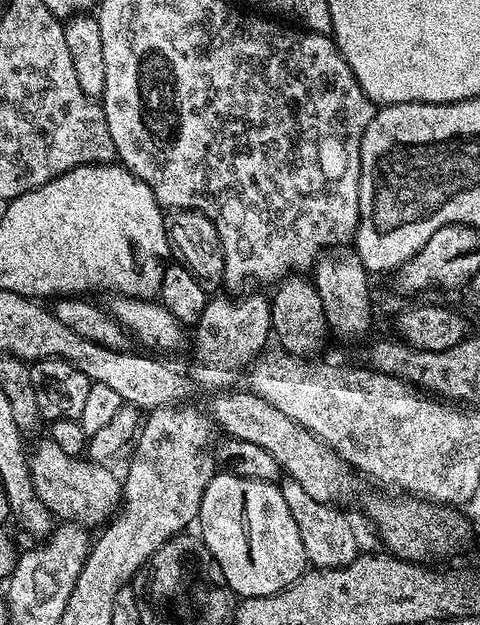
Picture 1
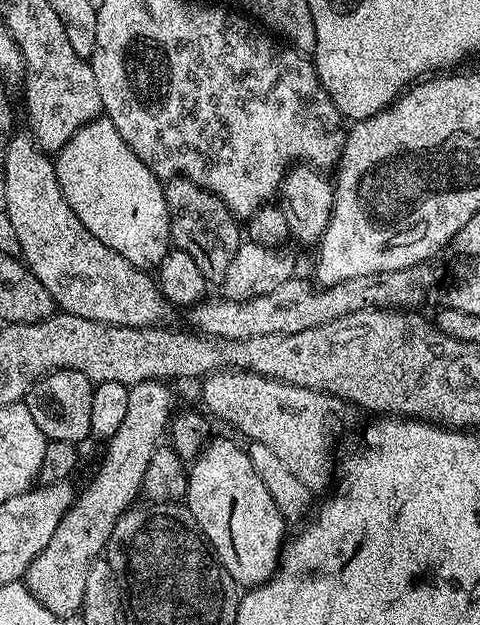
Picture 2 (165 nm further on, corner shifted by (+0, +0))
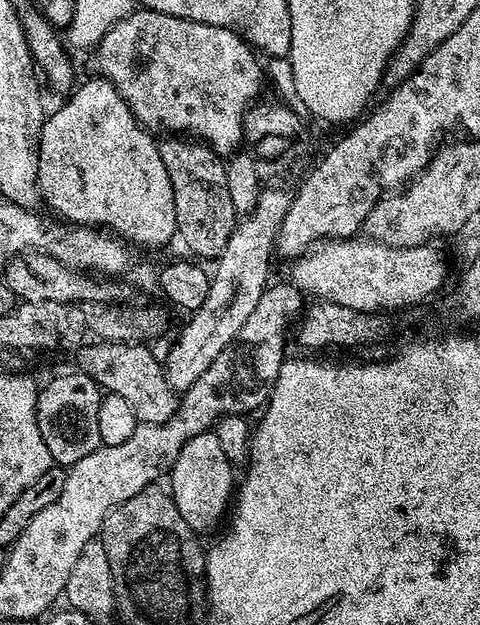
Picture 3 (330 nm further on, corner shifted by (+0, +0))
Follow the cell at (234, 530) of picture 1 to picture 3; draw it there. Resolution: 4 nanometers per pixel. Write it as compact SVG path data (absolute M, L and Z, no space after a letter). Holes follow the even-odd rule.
M209 430L198 434L190 438L186 446L182 446L182 454L178 454L170 473L170 491L174 506L178 506L178 514L182 514L182 518L186 518L186 522L198 534L205 534L204 532L210 531L211 528L221 527L220 519L223 516L225 519L234 500L232 471L234 465L226 458L215 431Z

